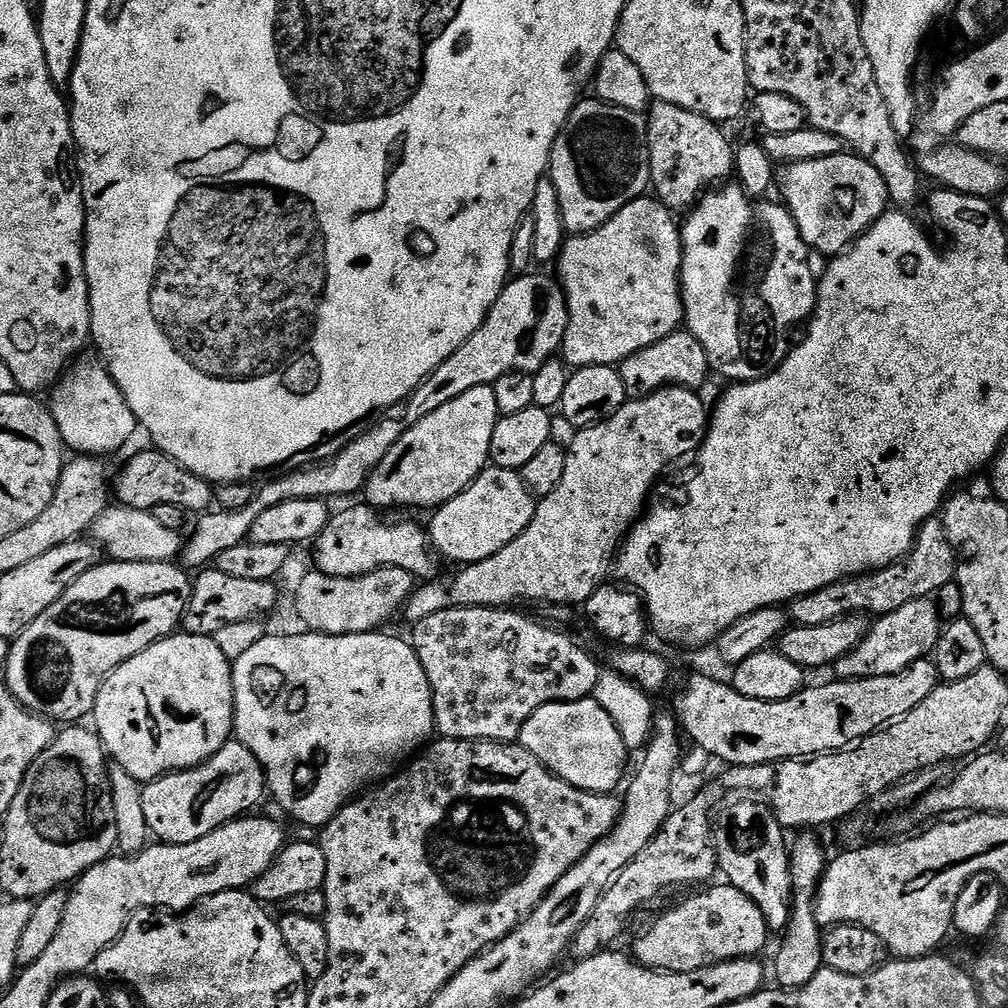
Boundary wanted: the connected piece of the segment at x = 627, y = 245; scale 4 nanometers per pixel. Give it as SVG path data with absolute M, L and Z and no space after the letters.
M645 194L630 201L614 218L593 232L572 234L564 241L558 266L558 283L568 303L568 325L562 345L562 359L573 369L611 364L618 366L630 354L654 346L684 324L684 300L680 296L680 267L684 244L680 241L681 225L676 224L673 209L661 200Z

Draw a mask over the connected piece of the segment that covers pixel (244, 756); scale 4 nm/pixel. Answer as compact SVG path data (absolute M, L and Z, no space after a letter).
M233 738L199 768L188 768L185 772L171 772L168 776L159 776L157 780L147 781L143 789L142 811L146 813L149 833L165 844L189 844L198 842L198 838L206 838L206 834L218 830L223 824L249 815L255 809L252 807L266 796L266 781L258 758L254 758L254 754L250 754L244 744Z

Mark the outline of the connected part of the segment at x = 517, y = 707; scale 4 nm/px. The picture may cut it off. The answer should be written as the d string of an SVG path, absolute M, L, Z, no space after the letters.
M447 608L422 618L411 629L410 643L426 670L436 715L435 731L446 740L519 741L520 731L536 710L550 703L574 703L591 697L602 668L568 632L527 620L520 610Z

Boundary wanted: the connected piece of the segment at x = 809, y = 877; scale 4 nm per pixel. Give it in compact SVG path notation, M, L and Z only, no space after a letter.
M804 830L799 833L800 836L796 841L790 844L790 859L788 869L792 875L792 913L790 914L790 922L782 933L784 941L780 944L780 949L776 952L776 980L781 989L801 988L806 986L806 982L810 982L810 978L814 978L814 974L818 974L818 970L824 967L824 955L822 954L822 929L818 918L816 917L816 895L820 889L820 880L824 876L824 870L830 863L830 856L824 853L824 844L819 840L817 833L812 830Z

